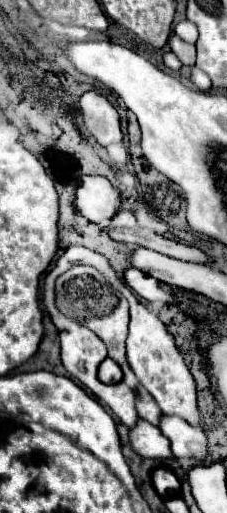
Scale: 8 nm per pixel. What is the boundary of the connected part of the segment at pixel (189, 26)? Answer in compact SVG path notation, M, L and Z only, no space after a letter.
M188 20L181 21L178 23L174 29L174 34L181 37L183 41L187 41L187 43L195 43L197 41L197 27L195 27L195 24Z

